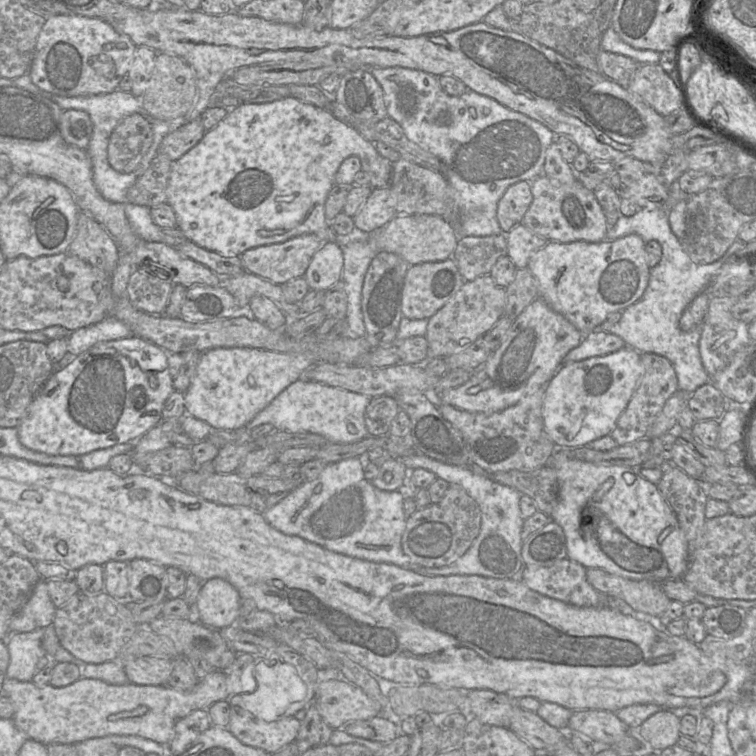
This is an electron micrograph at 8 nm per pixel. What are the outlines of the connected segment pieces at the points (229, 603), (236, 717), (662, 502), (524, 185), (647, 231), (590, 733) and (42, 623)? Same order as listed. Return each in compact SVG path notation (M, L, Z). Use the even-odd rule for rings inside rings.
M222 578L204 581L196 601L199 622L220 630L234 623L242 606L238 590Z
M243 694L228 698L230 722L227 729L243 744L275 753L296 740L301 721L294 716L266 722L245 708Z
M557 448L550 457L549 465L556 471L559 485L558 503L551 520L564 531L567 558L587 569L601 568L631 580L662 582L682 578L689 567L689 545L674 511L657 485L643 478L636 467L585 462L568 457L566 450Z
M530 181L517 182L505 191L497 206L497 220L503 233L521 224L532 199Z
M671 186L669 199L663 208L642 208L630 217L622 215L616 224L608 229L605 238L608 241L631 234L639 235L645 243L652 240L657 241L662 248L662 257L659 263L650 269L649 282L642 297L622 311L621 319L618 322L610 323L605 320L599 327L605 332L619 336L626 345L640 353L654 353L667 358L676 372L678 389L686 393L693 393L710 381L699 351L702 325L685 332L679 327L680 318L694 298L708 287L725 261L746 243L737 238L720 259L707 264L694 263L687 254L684 243L672 232L668 219L668 210L681 197L682 194L678 189Z
M605 710L573 711L567 728L606 745L615 744L630 730L616 713Z
M41 579L24 607L9 621L9 629L12 633L22 633L46 628L53 624L55 611L47 580Z

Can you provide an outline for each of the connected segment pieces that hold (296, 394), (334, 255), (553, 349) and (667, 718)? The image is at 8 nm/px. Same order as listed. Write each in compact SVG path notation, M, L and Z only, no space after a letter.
M299 378L284 389L242 429L251 431L261 424L270 423L280 431L319 434L334 444L355 443L368 436L364 413L370 400L371 397L360 393Z
M337 240L324 241L316 251L303 276L310 290L326 291L341 279L344 258Z
M537 298L513 321L500 345L484 363L474 369L471 378L460 386L443 391L437 400L468 412L485 414L500 412L515 405L542 385L547 385L563 364L567 353L579 345L583 336L565 317L554 311L543 299Z
M661 710L654 713L639 727L639 736L648 741L655 751L675 745L680 735L680 717L671 710Z

